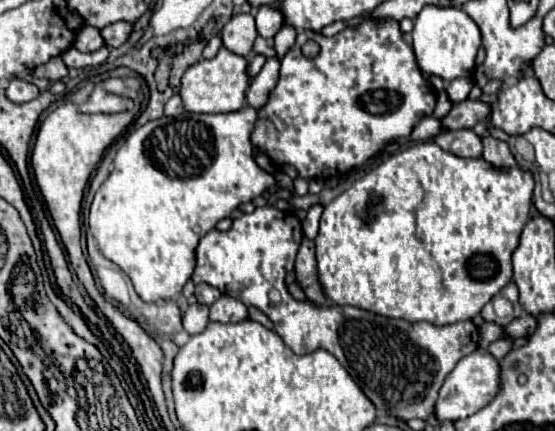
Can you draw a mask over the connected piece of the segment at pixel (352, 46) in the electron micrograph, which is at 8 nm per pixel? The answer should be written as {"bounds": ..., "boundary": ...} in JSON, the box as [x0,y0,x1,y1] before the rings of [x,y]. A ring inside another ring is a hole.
{"bounds":[250,18,436,180],"boundary":[[[392,18],[382,22],[368,20],[356,28],[346,28],[332,38],[324,38],[312,30],[300,31],[296,44],[288,50],[280,64],[278,84],[268,94],[268,102],[258,110],[258,120],[250,140],[254,154],[262,152],[278,166],[290,164],[296,168],[300,178],[306,180],[346,174],[352,168],[362,166],[388,142],[408,136],[416,122],[432,114],[436,104],[432,86],[422,76],[414,60],[414,52],[404,40],[400,24]],[[308,40],[316,40],[320,46],[320,52],[314,58],[306,58],[302,54],[302,46]]]}

